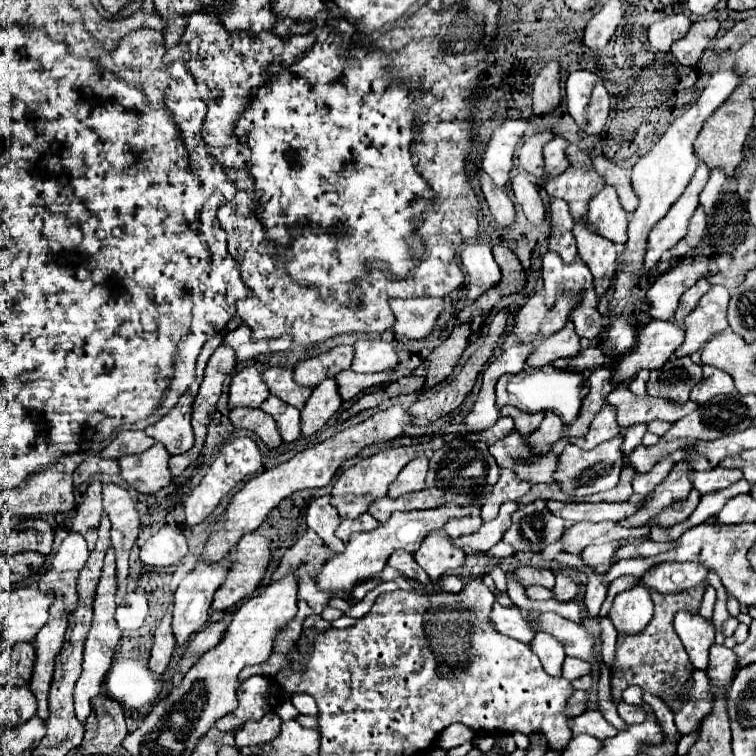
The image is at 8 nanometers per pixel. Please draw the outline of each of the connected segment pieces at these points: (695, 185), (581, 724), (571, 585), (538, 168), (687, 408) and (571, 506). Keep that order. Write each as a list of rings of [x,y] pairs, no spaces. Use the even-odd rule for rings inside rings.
[[[700,164],[686,192],[680,196],[680,200],[676,200],[676,204],[672,204],[664,220],[656,222],[656,226],[652,228],[648,236],[648,252],[644,260],[646,270],[650,270],[668,248],[678,244],[686,236],[688,220],[692,218],[692,212],[698,208],[698,194],[706,186],[708,176],[710,176],[710,168],[706,164]]]
[[[586,710],[580,716],[572,718],[570,730],[572,730],[572,736],[578,736],[580,732],[584,732],[584,734],[596,736],[598,740],[606,740],[618,734],[618,730],[612,724],[608,724],[598,710]]]
[[[556,576],[556,586],[552,594],[558,602],[568,602],[578,594],[578,584],[568,576]]]
[[[540,132],[530,136],[518,150],[518,162],[520,166],[530,172],[532,176],[536,176],[538,180],[546,180],[546,170],[544,170],[544,156],[542,156],[542,148],[546,142],[550,142],[554,138],[552,132]]]
[[[624,384],[616,386],[610,394],[608,394],[608,404],[618,408],[618,424],[622,428],[628,428],[632,424],[638,422],[652,422],[652,420],[668,420],[668,422],[676,422],[684,416],[688,416],[690,412],[694,412],[698,408],[696,402],[688,400],[686,404],[678,404],[678,402],[670,402],[664,398],[654,398],[654,396],[636,396],[632,394]]]
[[[548,500],[546,508],[570,522],[604,522],[604,520],[624,520],[632,516],[642,504],[640,502],[620,502],[620,504],[590,504],[590,502],[556,502]]]

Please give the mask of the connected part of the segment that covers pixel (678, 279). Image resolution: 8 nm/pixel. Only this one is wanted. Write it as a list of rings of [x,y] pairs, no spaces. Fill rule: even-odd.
[[[692,262],[692,264],[678,264],[676,268],[664,272],[654,280],[646,298],[648,298],[648,312],[650,318],[656,320],[670,320],[676,312],[678,300],[684,290],[688,290],[696,280],[710,276],[706,262]]]

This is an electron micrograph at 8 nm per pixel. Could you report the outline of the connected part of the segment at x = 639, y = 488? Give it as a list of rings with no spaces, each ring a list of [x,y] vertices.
[[[664,456],[664,460],[660,460],[658,464],[654,464],[654,468],[652,468],[650,472],[646,472],[646,474],[636,474],[636,476],[634,476],[634,482],[632,482],[634,492],[636,492],[640,498],[648,496],[648,494],[668,476],[668,472],[672,470],[672,466],[674,466],[674,460],[672,460],[670,456]]]

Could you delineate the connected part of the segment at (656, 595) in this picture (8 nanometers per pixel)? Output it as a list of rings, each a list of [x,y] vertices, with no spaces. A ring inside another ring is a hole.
[[[692,588],[692,592],[676,592],[672,596],[660,596],[660,592],[652,592],[654,602],[654,616],[644,628],[644,632],[632,636],[620,636],[616,640],[616,658],[612,662],[612,700],[614,704],[622,702],[622,692],[636,684],[650,692],[652,696],[660,698],[672,712],[676,712],[676,704],[684,700],[688,694],[688,684],[692,684],[692,664],[690,658],[672,626],[674,614],[680,610],[698,614],[700,602],[706,588]]]

